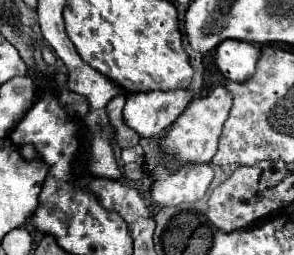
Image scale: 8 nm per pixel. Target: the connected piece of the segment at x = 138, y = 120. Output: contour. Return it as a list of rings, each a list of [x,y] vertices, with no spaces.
[[[144,92],[130,94],[124,106],[124,122],[142,138],[162,134],[188,106],[192,92]]]

